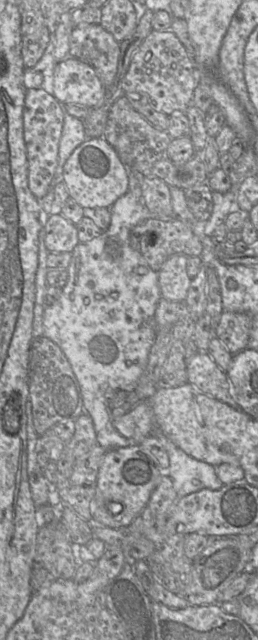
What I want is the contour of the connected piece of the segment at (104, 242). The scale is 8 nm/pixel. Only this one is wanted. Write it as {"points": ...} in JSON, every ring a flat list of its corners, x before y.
{"points":[[140,180,109,209,109,227,92,240,79,242,75,246,71,252,71,261,67,267,68,278,61,295,52,305,46,306,43,314,44,336,58,345,68,359,80,387,84,412,92,419,96,442,106,451,138,444,114,429,104,394,107,390,124,390,129,393,137,386,157,336,158,327,154,315,162,298,158,273,147,265,143,256,129,243,131,229,153,217,143,202]]}

